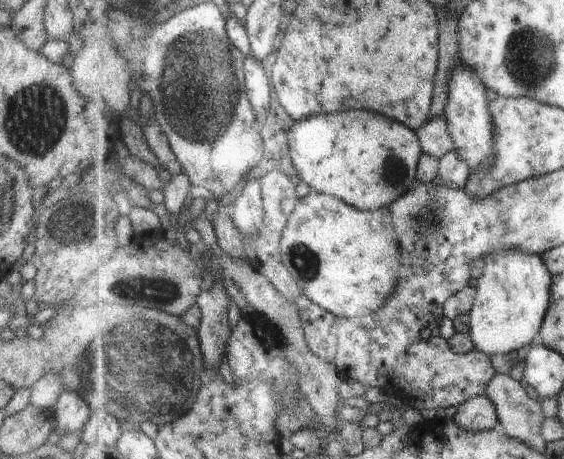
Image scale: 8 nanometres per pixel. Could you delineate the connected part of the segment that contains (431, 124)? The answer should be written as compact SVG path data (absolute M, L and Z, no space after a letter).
M445 116L432 118L417 133L421 139L423 151L439 160L457 149L455 139L450 133L449 123Z

